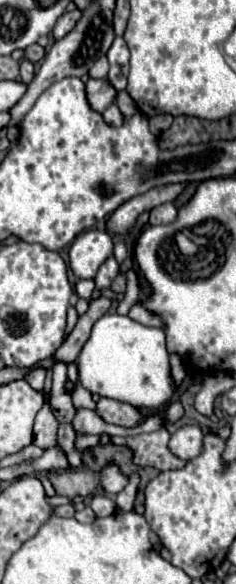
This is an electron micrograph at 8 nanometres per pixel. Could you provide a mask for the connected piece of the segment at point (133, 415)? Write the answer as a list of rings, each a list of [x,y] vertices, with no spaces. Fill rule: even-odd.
[[[101,398],[97,402],[97,414],[109,424],[119,424],[119,426],[127,426],[127,428],[133,428],[133,426],[141,424],[141,420],[143,420],[141,414],[131,404],[125,404],[125,402],[119,402],[113,398]]]

